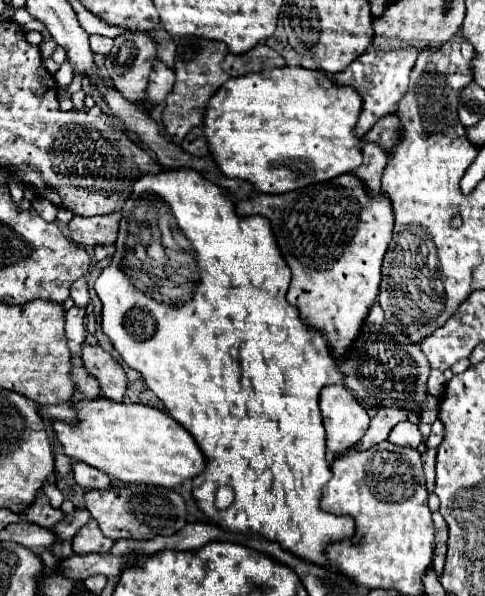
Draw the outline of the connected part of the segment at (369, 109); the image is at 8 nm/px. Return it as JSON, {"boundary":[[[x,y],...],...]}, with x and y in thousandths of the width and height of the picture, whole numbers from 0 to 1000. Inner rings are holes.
{"boundary":[[[759,84],[742,97],[734,97],[709,121],[697,121],[685,128],[685,138],[693,144],[726,144],[746,161],[746,188],[738,198],[738,208],[730,215],[730,225],[751,235],[751,225],[796,191],[812,191],[821,185],[825,164],[841,151],[841,128],[849,121],[849,111],[862,97],[862,87],[841,84]]]}

